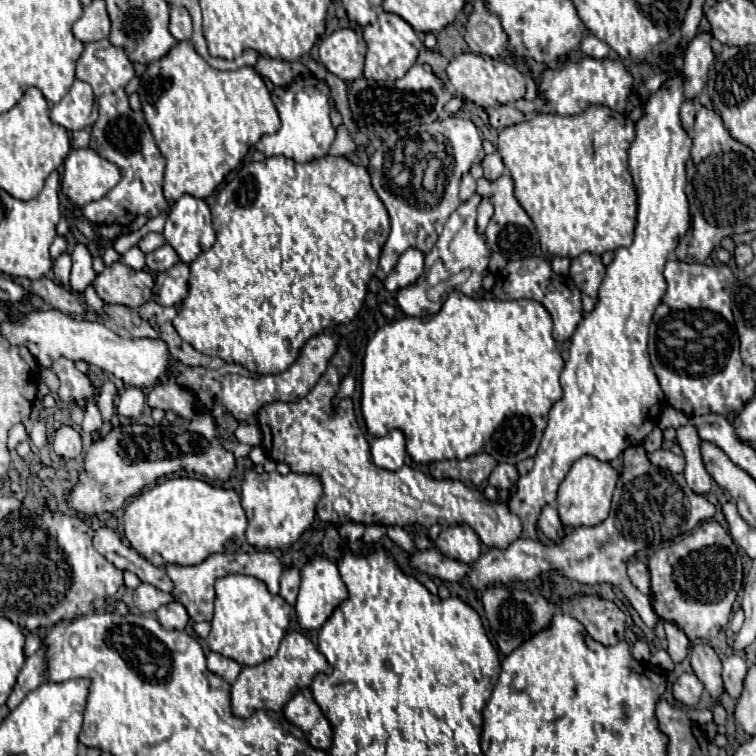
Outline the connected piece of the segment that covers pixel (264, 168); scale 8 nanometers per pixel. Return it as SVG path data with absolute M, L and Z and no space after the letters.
M274 156L274 158L266 158L264 162L244 164L240 170L234 172L234 178L228 180L216 194L216 204L212 206L212 220L214 220L214 230L216 230L216 244L210 250L202 252L194 262L190 262L188 294L182 300L182 306L176 318L172 320L172 326L176 328L178 336L184 342L188 342L192 348L196 348L198 352L206 356L218 356L224 362L242 364L244 368L256 374L284 372L290 364L296 362L302 346L312 336L332 326L346 324L360 312L364 296L366 296L366 286L378 268L380 250L390 234L388 212L382 200L378 198L378 194L370 186L368 170L364 166L350 164L350 160L346 158L334 158L334 156L324 156L324 158L318 158L316 162L306 162L306 164L296 164L284 156Z

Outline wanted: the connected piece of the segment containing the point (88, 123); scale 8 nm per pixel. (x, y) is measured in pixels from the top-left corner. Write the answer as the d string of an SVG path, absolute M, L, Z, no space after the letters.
M74 80L66 96L50 110L50 120L58 126L64 126L68 132L90 130L96 118L98 110L92 86L82 80Z

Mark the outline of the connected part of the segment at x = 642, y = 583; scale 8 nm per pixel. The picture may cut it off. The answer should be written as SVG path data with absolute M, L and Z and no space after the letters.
M634 560L634 562L628 562L628 576L632 580L632 584L646 596L650 596L650 578L648 578L648 568L646 564Z

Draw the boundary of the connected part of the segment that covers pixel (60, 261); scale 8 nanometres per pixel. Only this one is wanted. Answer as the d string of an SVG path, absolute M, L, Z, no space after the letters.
M62 254L54 260L54 274L60 284L64 284L66 288L70 286L70 254Z

